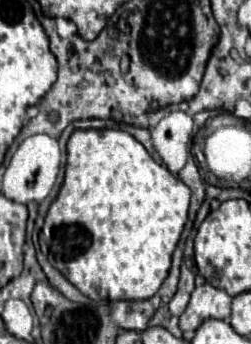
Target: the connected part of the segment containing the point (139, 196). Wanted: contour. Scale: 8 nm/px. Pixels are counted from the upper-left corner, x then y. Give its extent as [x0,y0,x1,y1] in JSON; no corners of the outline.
[39,129,191,301]

